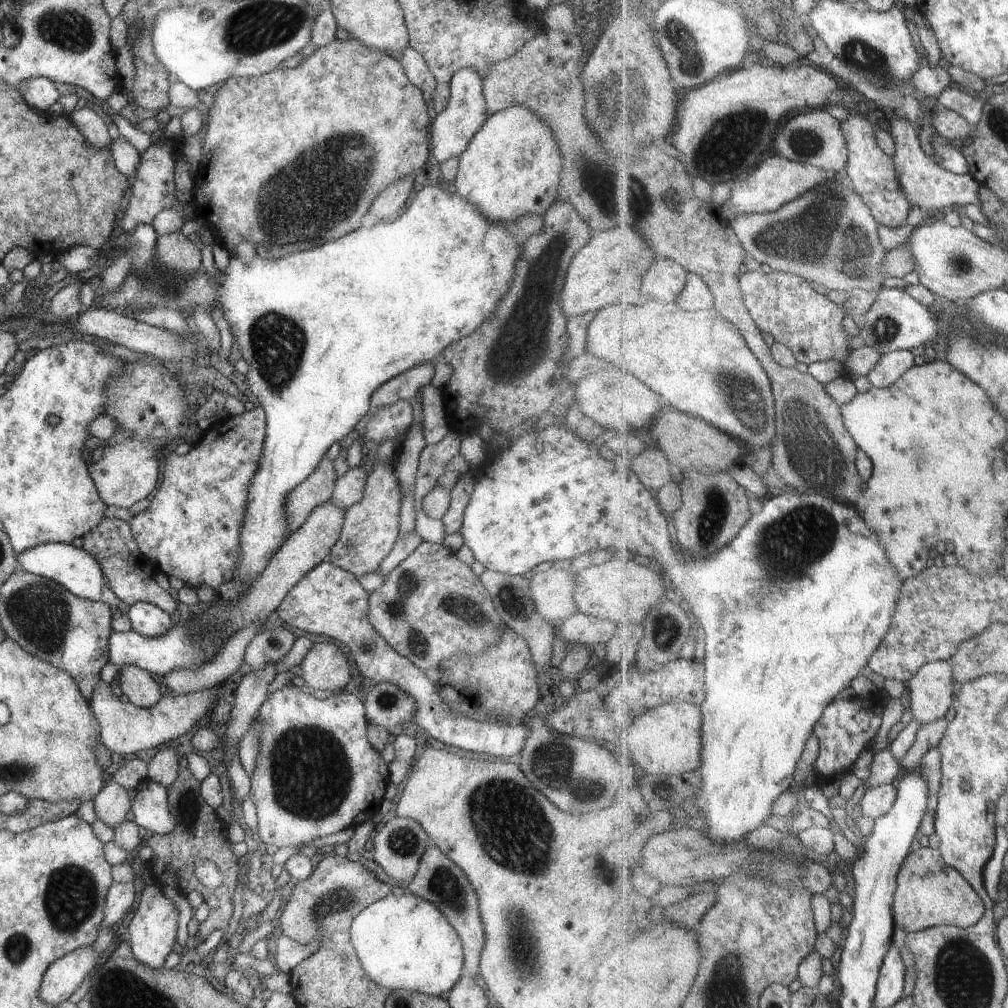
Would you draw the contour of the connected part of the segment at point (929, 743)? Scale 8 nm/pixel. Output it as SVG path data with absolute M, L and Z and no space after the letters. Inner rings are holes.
M945 718L932 722L931 724L923 725L918 730L916 741L901 764L905 770L908 771L911 769L914 771L918 769L918 766L921 765L921 760L923 760L923 756L925 756L931 748L938 748L947 732L949 723L950 718Z

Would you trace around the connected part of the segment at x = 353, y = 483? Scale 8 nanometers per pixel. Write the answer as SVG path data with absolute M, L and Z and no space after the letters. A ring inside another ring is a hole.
M360 466L351 467L344 475L334 480L332 493L327 501L347 508L355 504L362 496L367 472Z

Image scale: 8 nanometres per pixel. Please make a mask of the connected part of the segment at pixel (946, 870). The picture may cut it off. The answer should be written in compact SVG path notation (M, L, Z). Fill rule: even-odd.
M927 846L909 853L901 867L894 898L894 918L903 931L914 933L937 925L966 929L977 924L985 913L986 906L979 893L958 870L947 864L940 849Z

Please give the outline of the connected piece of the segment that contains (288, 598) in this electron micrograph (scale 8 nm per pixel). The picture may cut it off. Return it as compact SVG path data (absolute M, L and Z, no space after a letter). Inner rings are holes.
M325 559L310 570L303 584L291 588L275 611L281 622L289 624L291 628L323 634L331 640L339 640L341 644L345 644L353 655L355 662L353 671L369 678L374 685L389 683L406 692L414 700L412 722L416 724L418 730L426 730L431 738L455 748L491 755L493 758L509 756L515 759L530 730L521 722L499 724L476 721L452 711L421 669L415 667L408 658L397 654L369 624L367 605L368 594L359 585L356 576L333 566Z

